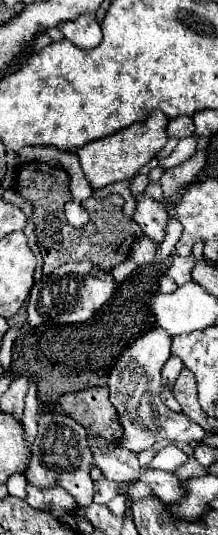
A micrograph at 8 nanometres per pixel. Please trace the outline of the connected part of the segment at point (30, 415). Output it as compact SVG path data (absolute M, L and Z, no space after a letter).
M30 379L30 387L28 387L28 393L26 393L26 409L24 409L24 415L22 415L22 425L26 429L28 443L32 443L34 437L36 437L38 417L40 417L40 401L36 397L36 383Z

